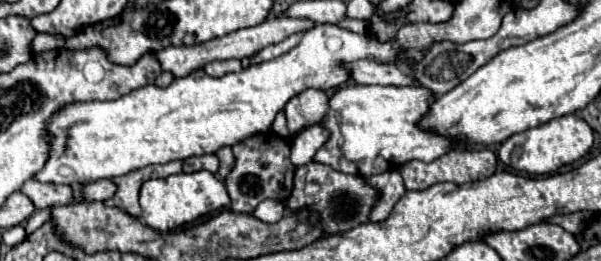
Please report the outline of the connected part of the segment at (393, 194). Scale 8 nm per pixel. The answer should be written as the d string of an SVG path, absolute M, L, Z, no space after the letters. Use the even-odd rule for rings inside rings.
M394 169L394 171L390 171L390 173L374 175L374 177L370 177L368 181L370 181L370 185L374 185L374 187L380 191L380 201L378 201L378 205L372 209L372 215L370 215L370 219L372 219L374 223L380 223L380 221L384 221L384 219L390 215L392 207L394 207L394 205L398 203L398 199L406 193L404 179L402 179L400 171Z

